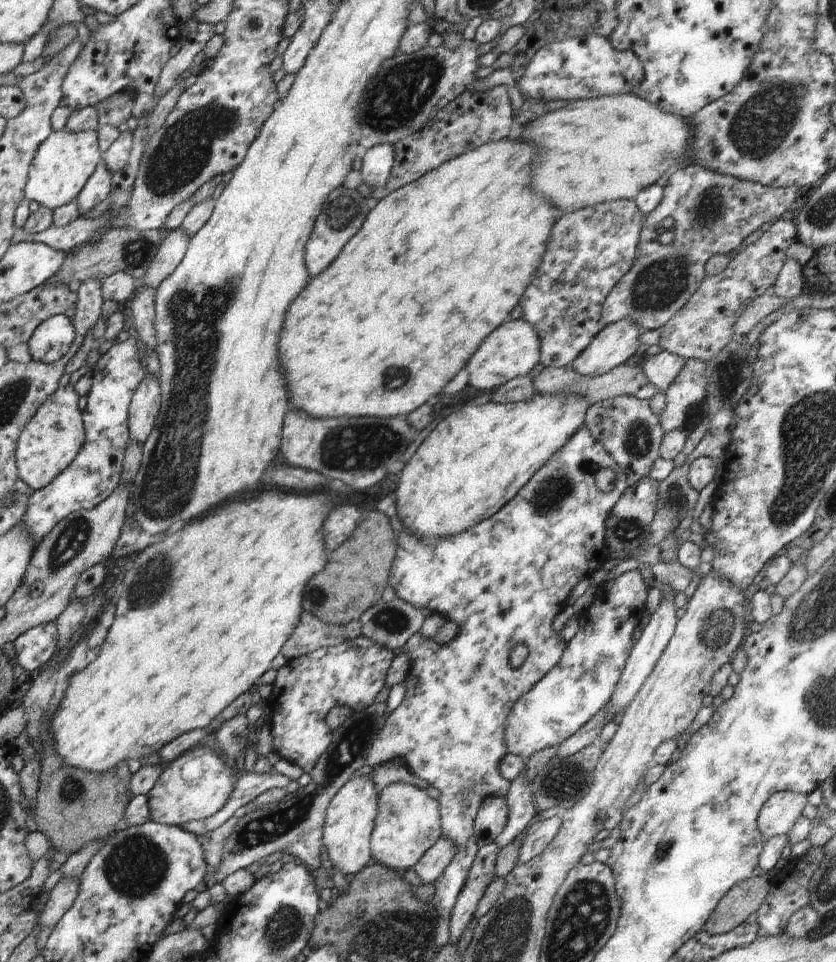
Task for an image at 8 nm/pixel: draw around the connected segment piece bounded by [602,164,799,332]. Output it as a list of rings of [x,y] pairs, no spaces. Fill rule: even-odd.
[[[688,165],[671,175],[663,188],[660,204],[650,214],[644,216],[639,232],[637,255],[632,268],[622,277],[622,280],[610,291],[602,305],[602,322],[614,324],[622,319],[634,320],[641,332],[656,330],[664,326],[671,316],[674,316],[707,277],[706,262],[716,254],[730,254],[746,243],[746,238],[756,232],[766,222],[778,220],[790,210],[794,200],[798,198],[798,186],[767,187],[763,184],[740,180],[732,175],[722,175],[700,166]],[[672,218],[674,224],[669,230],[674,234],[673,241],[663,245],[658,240],[656,228],[662,220]]]

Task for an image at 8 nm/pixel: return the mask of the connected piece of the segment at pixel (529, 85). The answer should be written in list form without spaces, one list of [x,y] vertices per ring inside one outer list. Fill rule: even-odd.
[[[588,35],[543,45],[515,86],[524,99],[575,101],[610,94],[630,94],[642,82],[643,76],[644,69],[634,52],[614,50],[609,38]]]

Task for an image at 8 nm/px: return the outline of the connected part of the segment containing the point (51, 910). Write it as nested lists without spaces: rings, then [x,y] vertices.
[[[80,876],[59,880],[50,891],[48,900],[40,913],[38,930],[54,928],[64,913],[72,908],[78,896],[78,890],[80,890]]]

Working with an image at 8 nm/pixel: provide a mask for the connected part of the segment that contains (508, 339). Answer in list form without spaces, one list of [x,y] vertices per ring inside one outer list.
[[[524,319],[503,322],[491,332],[466,363],[469,384],[476,390],[494,391],[516,377],[528,376],[540,362],[540,338],[538,332]]]

